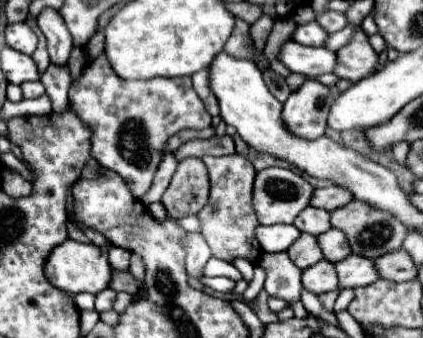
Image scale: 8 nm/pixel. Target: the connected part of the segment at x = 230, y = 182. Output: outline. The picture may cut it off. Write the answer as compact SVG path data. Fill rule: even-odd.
M232 154L222 158L206 156L202 160L210 174L210 200L198 214L202 222L202 236L206 238L212 254L220 260L230 262L234 256L242 256L250 262L256 262L262 248L258 246L258 240L254 238L254 228L259 223L250 200L252 182L256 176L252 162L242 154Z

